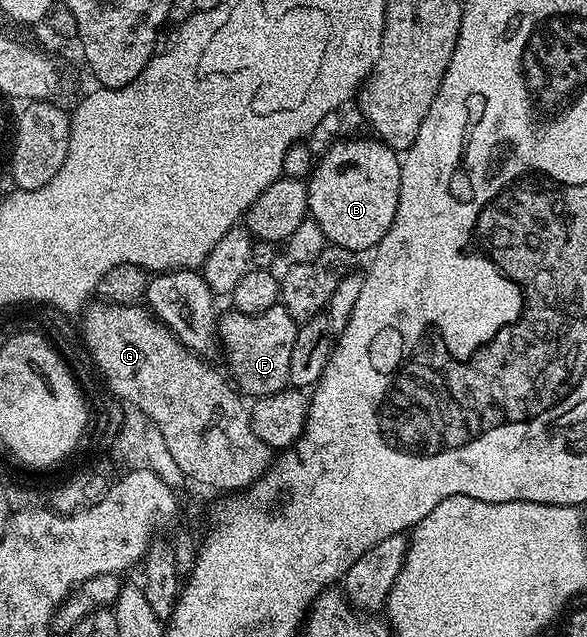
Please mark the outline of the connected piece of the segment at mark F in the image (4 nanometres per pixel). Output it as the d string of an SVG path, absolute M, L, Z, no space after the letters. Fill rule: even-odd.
M281 305L255 315L245 315L233 309L227 311L227 315L225 312L218 320L218 341L221 350L226 350L229 374L237 390L246 397L287 390L290 381L288 360L292 357L292 345L296 345L299 324Z

